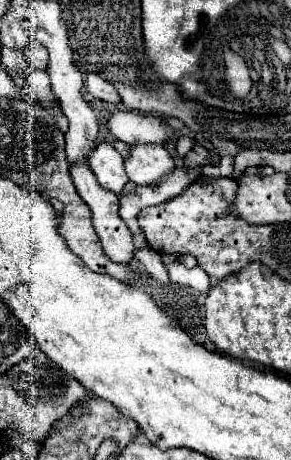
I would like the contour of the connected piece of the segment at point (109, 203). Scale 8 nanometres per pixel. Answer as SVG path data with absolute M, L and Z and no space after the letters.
M78 161L74 165L70 165L70 175L72 181L80 193L80 197L86 201L86 205L92 211L92 221L94 221L94 229L102 241L104 253L116 261L116 263L130 263L134 257L134 245L132 245L132 233L126 227L126 223L122 223L122 217L118 215L118 195L114 195L112 191L106 191L104 187L100 187L94 179L94 173L90 171L86 161Z

